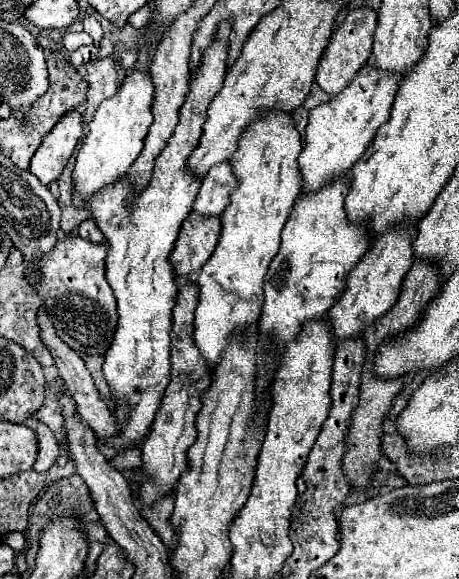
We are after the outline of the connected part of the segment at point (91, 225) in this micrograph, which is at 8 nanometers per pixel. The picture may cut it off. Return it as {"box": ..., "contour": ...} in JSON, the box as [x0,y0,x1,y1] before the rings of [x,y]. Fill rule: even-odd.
{"box":[78,218,106,244],"contour":[[[92,218],[84,220],[84,222],[78,226],[78,234],[80,234],[82,238],[88,238],[90,242],[96,242],[96,244],[102,244],[102,242],[106,240],[104,234],[100,232],[100,228],[96,226],[96,222],[94,222]]]}

